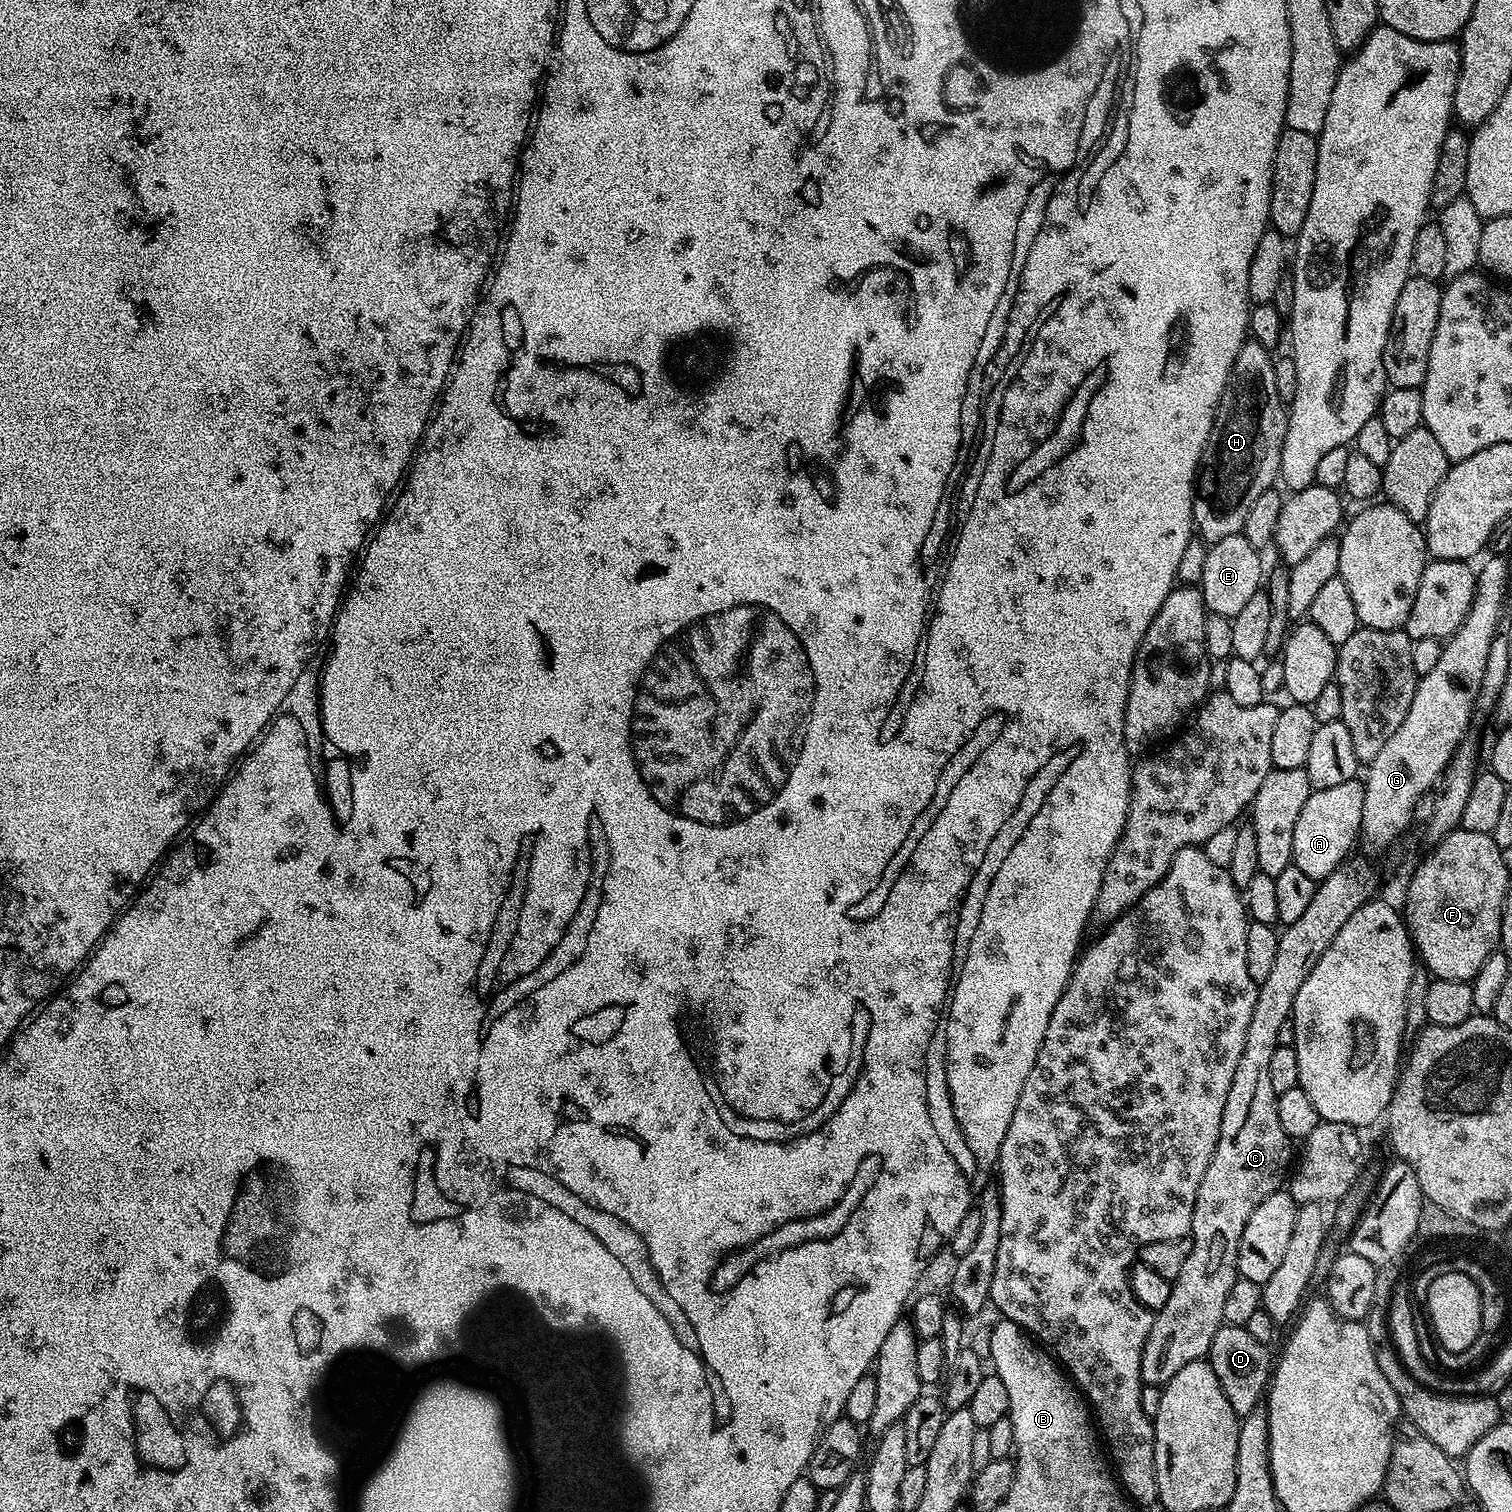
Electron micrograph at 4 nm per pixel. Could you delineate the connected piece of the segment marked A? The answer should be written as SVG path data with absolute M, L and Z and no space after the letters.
M1357 778L1350 782L1342 782L1338 786L1326 786L1326 790L1314 790L1306 798L1306 806L1302 806L1302 814L1298 814L1298 822L1294 825L1294 846L1292 847L1292 863L1298 866L1298 870L1310 874L1310 878L1317 882L1325 880L1330 874L1334 874L1334 870L1338 870L1340 864L1345 863L1353 855L1352 847L1355 846L1356 840L1361 839L1360 827L1362 826L1362 802L1364 801L1364 781Z

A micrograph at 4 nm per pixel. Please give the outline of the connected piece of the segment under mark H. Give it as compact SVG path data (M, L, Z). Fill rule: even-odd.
M1245 341L1228 376L1198 469L1192 522L1201 541L1214 545L1222 538L1243 533L1246 514L1250 514L1258 494L1277 483L1287 429L1286 406L1278 398L1278 386L1274 386L1273 357L1260 343Z

